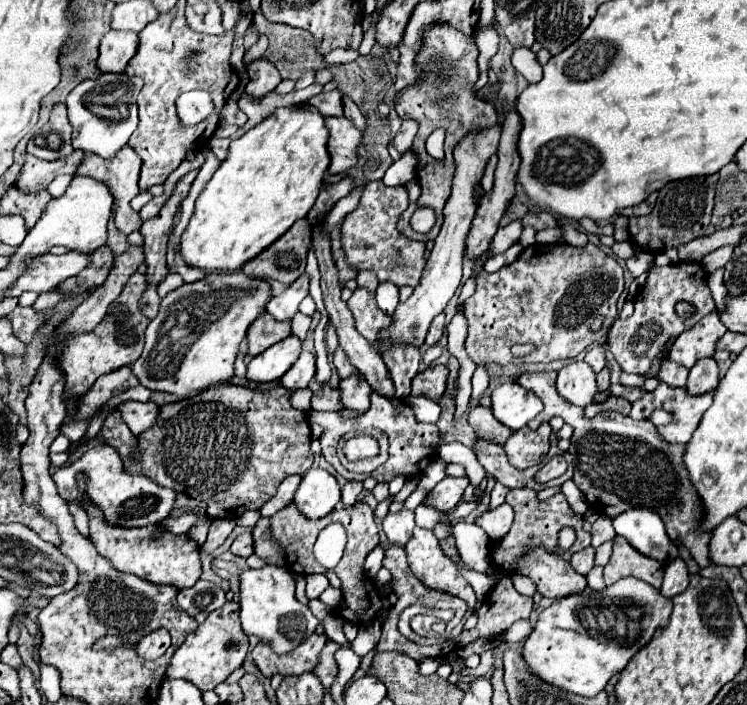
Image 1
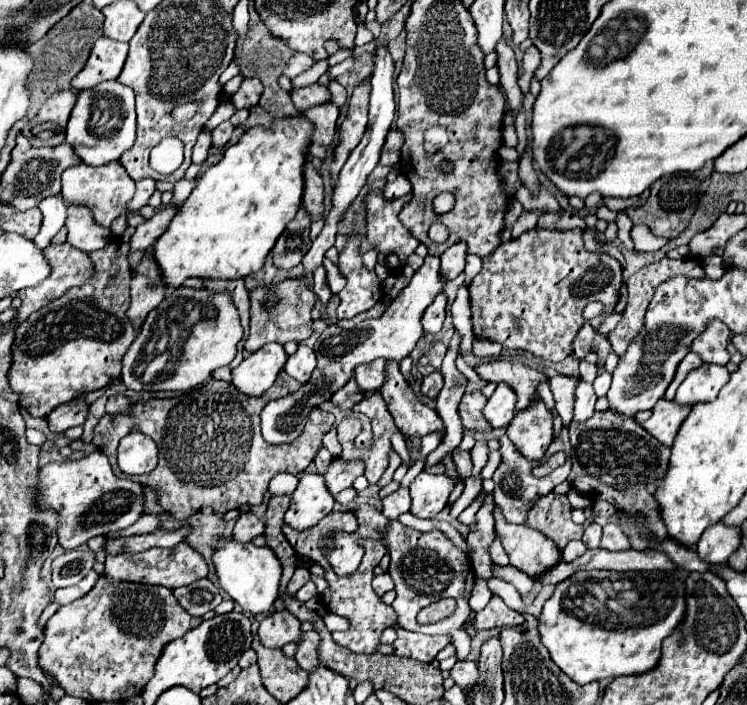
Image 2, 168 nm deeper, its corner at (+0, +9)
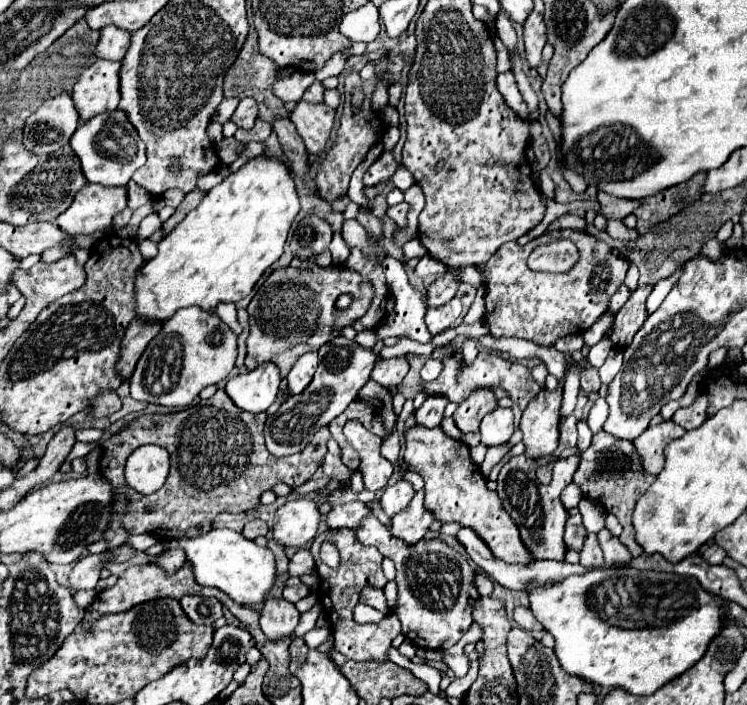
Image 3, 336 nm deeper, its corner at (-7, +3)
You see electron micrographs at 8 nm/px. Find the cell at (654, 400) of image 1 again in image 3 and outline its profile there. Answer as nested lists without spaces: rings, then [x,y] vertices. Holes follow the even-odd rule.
[[[671,420],[657,426],[649,426],[649,430],[633,442],[641,460],[641,470],[653,476],[659,474],[659,470],[663,468],[663,448],[671,440],[681,438],[683,434],[685,430],[681,426],[675,426]]]

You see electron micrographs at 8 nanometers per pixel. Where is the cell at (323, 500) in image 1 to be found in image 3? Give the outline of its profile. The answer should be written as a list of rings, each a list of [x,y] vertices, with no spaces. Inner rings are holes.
[[[307,498],[291,500],[283,504],[275,514],[271,528],[273,540],[281,546],[303,548],[315,538],[319,522],[321,514],[313,500]]]

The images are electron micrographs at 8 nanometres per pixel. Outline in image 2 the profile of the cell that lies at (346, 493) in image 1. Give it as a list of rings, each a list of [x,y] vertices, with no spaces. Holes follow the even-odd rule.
[[[332,460],[328,472],[324,474],[328,490],[336,496],[338,492],[342,492],[344,488],[352,486],[352,482],[364,472],[364,464],[362,462],[340,462],[340,460]]]

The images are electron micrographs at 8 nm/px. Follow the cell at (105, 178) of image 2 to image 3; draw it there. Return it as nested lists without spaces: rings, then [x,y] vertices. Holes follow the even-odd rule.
[[[85,184],[83,190],[73,198],[73,204],[57,216],[55,224],[69,236],[87,236],[93,232],[111,232],[111,222],[117,212],[121,212],[127,206],[127,194],[125,188],[105,188],[95,184]]]

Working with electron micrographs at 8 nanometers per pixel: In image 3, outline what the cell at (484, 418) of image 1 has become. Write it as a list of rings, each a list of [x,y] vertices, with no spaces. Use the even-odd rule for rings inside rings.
[[[479,388],[459,402],[453,420],[461,432],[479,432],[479,424],[485,414],[497,408],[497,398],[491,388]]]

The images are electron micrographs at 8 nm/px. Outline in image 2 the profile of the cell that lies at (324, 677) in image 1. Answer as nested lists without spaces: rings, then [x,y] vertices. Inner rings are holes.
[[[314,630],[304,632],[304,642],[298,644],[298,652],[294,658],[306,672],[314,672],[322,664],[318,658],[318,646],[320,646],[320,634]]]

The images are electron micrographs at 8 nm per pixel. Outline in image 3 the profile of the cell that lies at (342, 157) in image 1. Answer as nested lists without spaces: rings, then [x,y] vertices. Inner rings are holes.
[[[299,100],[295,110],[289,114],[309,154],[319,154],[325,148],[333,128],[333,116],[333,108],[325,104],[311,104],[305,100]]]

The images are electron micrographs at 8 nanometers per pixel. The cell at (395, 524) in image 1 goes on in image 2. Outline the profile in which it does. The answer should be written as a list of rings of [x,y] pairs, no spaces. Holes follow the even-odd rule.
[[[398,488],[394,494],[390,494],[390,496],[386,496],[382,500],[382,506],[384,506],[382,514],[388,520],[398,520],[400,514],[410,510],[410,494],[408,494],[408,490],[406,488]]]

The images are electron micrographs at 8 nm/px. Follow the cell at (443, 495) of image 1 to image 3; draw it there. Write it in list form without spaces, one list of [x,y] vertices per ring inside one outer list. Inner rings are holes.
[[[419,490],[415,492],[409,506],[391,518],[389,532],[391,536],[401,538],[407,544],[417,544],[427,534],[433,520],[435,518],[431,518],[431,514],[427,514],[427,510],[423,508],[423,490]]]

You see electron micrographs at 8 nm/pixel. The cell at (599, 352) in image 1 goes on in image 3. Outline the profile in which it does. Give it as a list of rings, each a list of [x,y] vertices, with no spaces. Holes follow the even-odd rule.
[[[587,366],[583,372],[581,372],[581,390],[585,394],[591,394],[591,392],[599,392],[601,388],[601,382],[599,382],[599,372],[597,368],[593,366]]]

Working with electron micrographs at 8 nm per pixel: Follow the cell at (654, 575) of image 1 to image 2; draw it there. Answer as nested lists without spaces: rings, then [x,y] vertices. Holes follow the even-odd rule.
[[[606,524],[604,526],[604,536],[602,536],[602,544],[600,546],[606,548],[606,550],[630,550],[628,536],[616,524]]]

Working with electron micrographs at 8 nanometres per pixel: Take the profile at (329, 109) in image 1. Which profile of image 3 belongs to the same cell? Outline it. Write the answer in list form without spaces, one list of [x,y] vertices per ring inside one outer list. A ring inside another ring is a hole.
[[[313,82],[307,90],[305,90],[305,94],[303,94],[303,100],[307,100],[307,102],[323,102],[323,92],[325,92],[325,88],[323,88],[323,84],[321,82]]]

